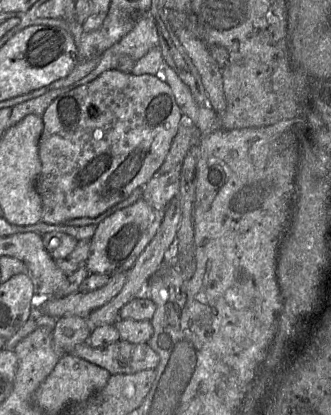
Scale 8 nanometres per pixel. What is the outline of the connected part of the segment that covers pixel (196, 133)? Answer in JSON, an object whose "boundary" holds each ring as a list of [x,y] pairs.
{"boundary":[[[184,118],[175,136],[170,151],[156,174],[167,174],[180,169],[190,151],[199,144],[202,133],[191,122]]]}

